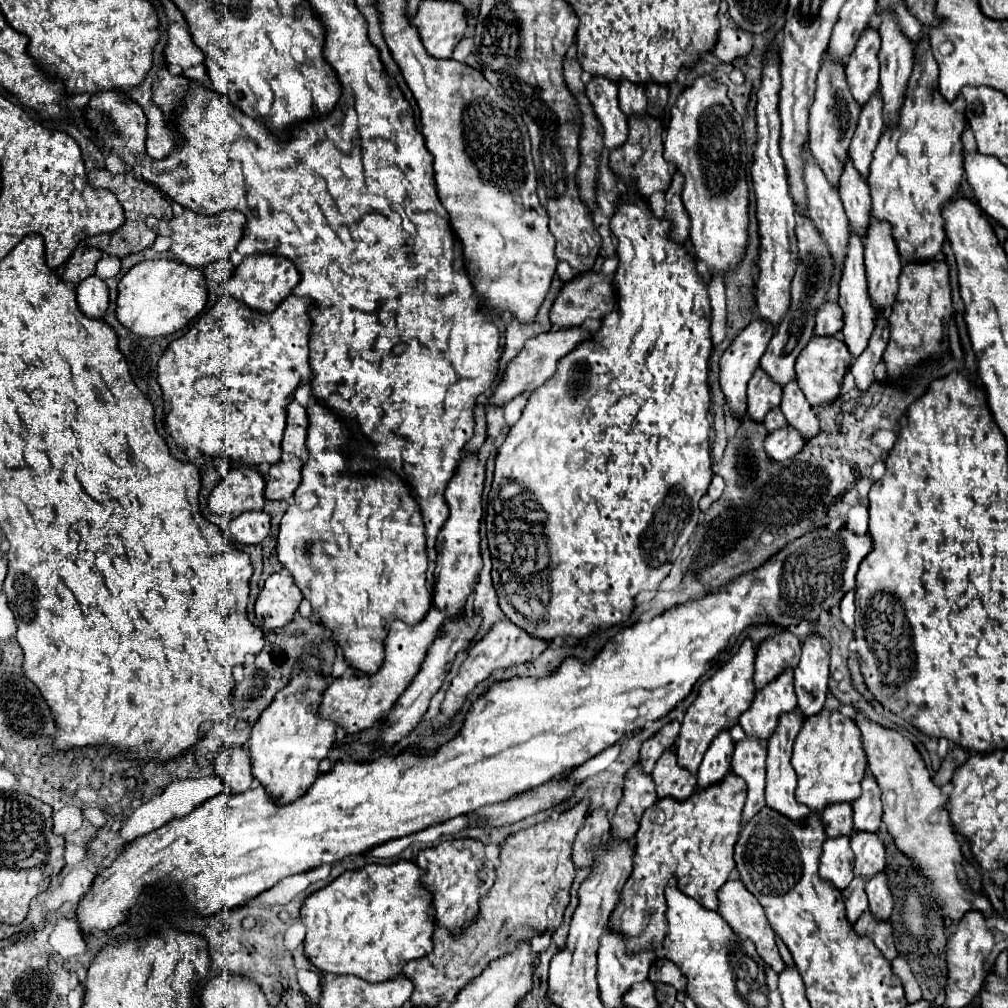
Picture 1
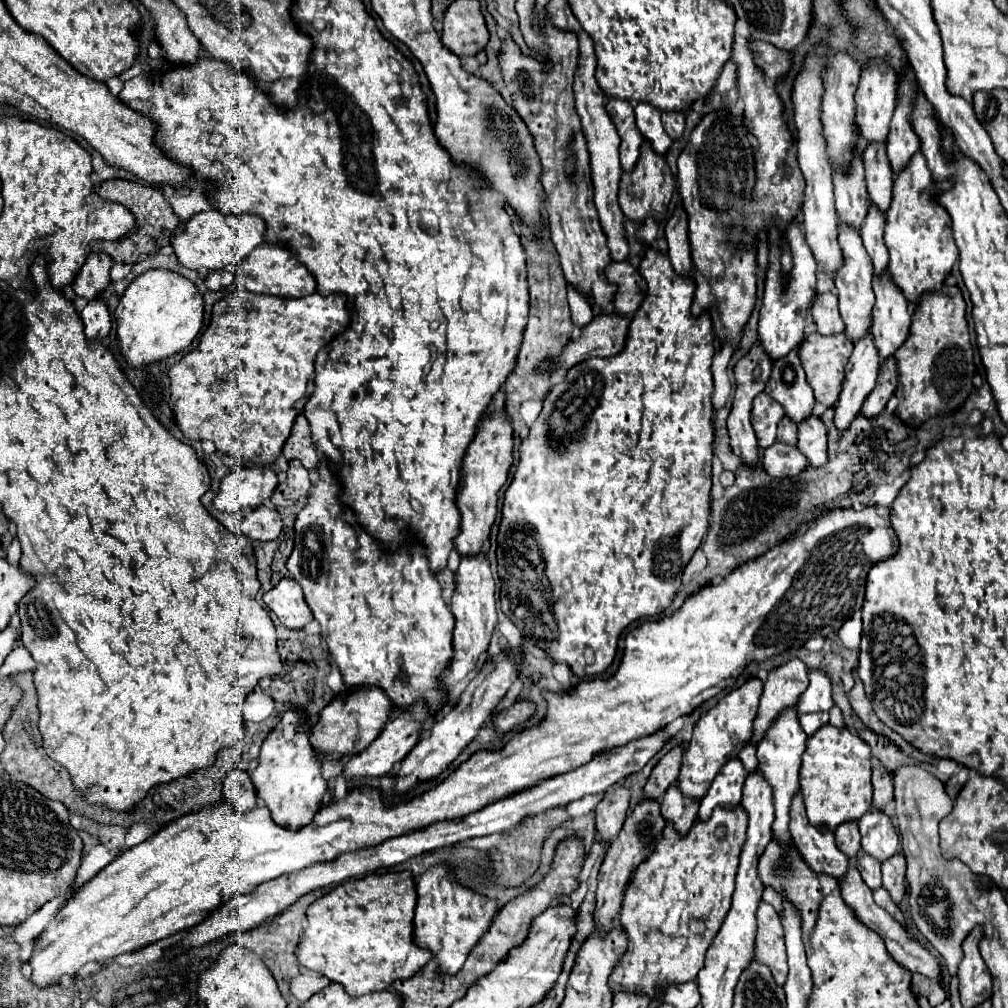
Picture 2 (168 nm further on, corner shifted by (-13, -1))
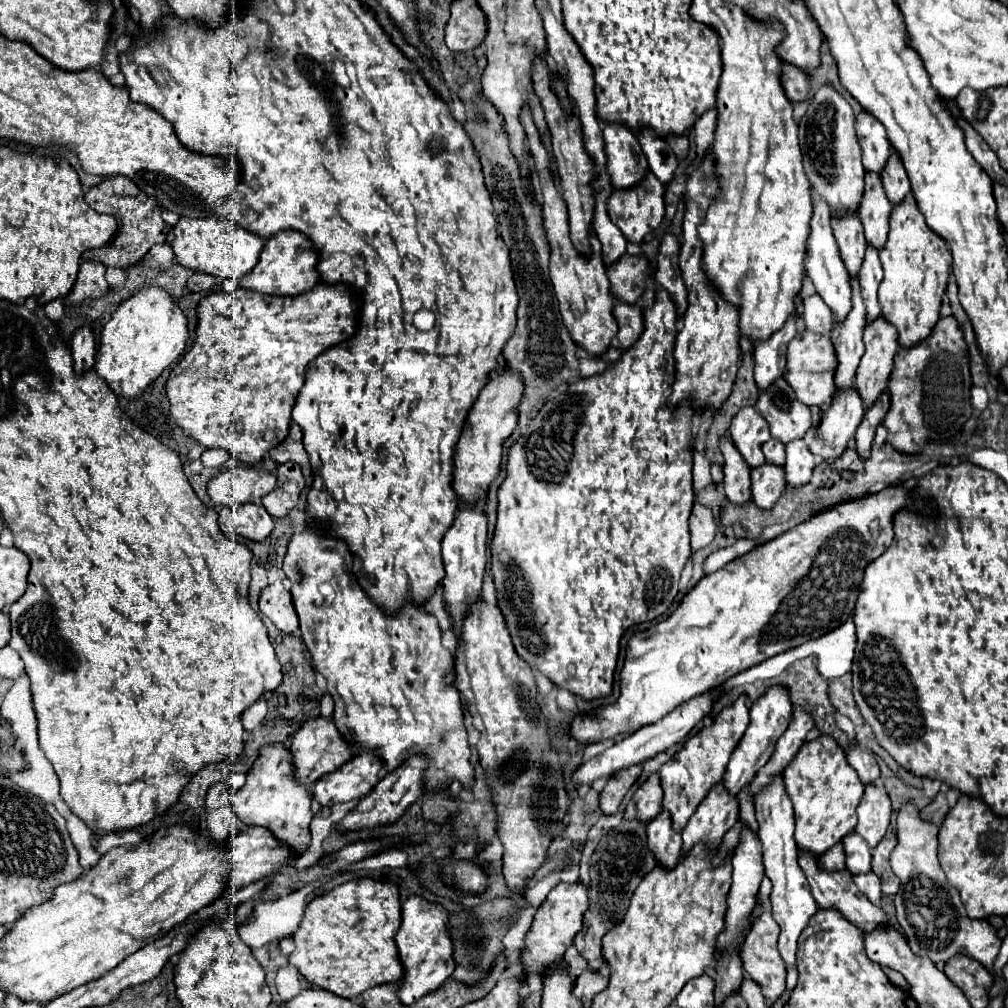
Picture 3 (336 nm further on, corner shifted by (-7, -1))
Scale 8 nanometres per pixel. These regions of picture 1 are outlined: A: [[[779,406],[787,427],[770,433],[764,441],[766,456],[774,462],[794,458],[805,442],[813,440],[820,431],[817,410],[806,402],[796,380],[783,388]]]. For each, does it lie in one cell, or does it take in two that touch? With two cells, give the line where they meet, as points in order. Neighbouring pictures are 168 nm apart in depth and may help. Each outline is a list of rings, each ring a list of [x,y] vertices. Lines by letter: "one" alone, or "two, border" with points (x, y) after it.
A: two, border (787, 425), (797, 433), (804, 442)

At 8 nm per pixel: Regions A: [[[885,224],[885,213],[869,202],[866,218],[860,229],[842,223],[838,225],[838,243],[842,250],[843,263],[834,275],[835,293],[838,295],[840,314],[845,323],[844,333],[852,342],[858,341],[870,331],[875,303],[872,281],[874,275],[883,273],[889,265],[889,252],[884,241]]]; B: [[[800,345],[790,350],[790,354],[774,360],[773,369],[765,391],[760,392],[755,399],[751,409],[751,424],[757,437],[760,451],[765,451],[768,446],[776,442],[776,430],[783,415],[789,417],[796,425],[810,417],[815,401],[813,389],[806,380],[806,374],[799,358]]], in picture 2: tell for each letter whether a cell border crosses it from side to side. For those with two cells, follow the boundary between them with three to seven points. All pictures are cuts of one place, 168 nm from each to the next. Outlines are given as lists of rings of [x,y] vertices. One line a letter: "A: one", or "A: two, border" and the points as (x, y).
A: two, border (860, 229), (859, 233), (862, 244), (871, 260), (874, 274)
B: two, border (765, 391), (782, 407), (784, 414)

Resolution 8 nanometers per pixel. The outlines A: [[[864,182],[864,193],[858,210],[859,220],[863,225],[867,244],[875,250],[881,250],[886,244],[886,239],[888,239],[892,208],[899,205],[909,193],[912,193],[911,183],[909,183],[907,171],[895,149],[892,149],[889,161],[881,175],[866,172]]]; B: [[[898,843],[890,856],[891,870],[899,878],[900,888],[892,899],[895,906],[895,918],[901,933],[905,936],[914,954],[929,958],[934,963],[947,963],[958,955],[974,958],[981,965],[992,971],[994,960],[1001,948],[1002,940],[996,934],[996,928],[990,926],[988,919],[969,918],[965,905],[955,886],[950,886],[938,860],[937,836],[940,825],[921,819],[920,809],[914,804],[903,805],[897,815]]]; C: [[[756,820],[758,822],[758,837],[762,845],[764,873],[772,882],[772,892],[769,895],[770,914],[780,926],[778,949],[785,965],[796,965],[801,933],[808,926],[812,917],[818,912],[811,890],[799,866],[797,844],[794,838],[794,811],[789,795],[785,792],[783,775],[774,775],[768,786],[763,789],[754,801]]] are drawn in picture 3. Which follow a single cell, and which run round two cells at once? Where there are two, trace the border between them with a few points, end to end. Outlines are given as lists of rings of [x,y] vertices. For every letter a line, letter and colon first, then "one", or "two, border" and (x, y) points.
A: two, border (880, 175), (884, 194), (893, 206)
B: one
C: one

